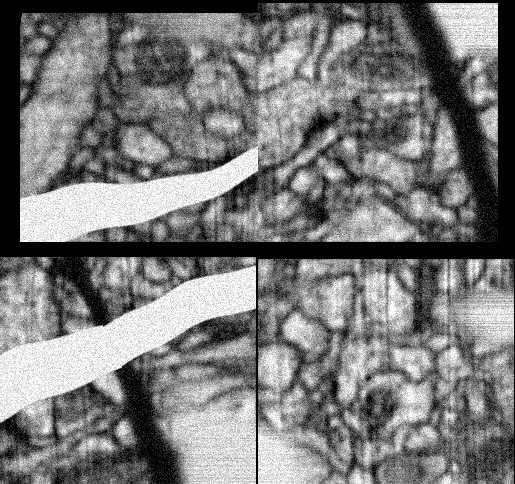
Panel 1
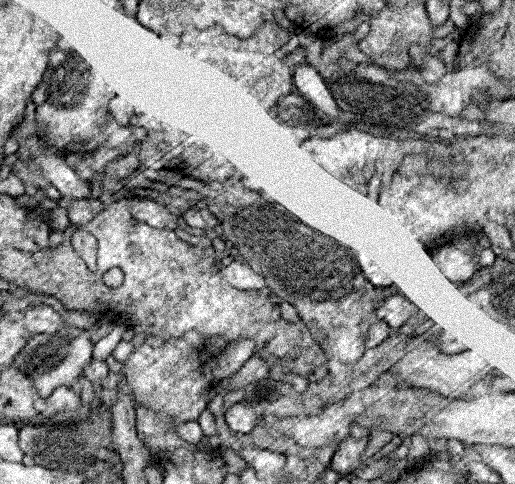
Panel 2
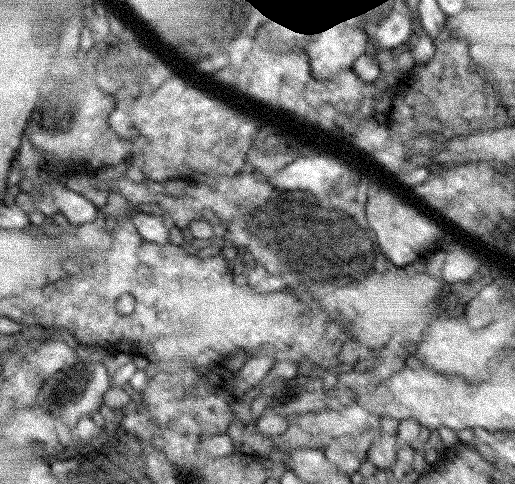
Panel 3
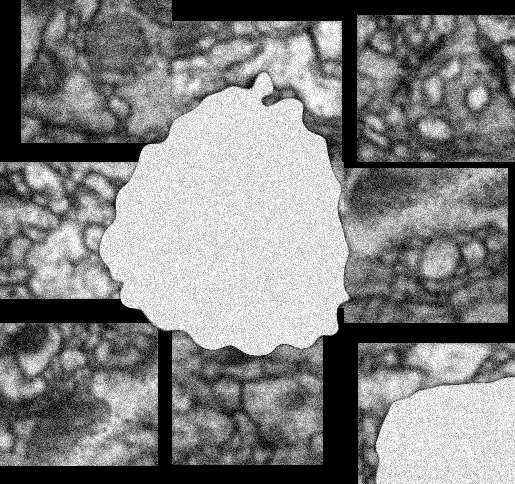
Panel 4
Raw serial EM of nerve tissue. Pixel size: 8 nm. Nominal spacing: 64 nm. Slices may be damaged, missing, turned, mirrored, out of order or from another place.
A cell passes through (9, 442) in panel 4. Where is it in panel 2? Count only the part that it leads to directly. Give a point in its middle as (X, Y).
(4, 445)

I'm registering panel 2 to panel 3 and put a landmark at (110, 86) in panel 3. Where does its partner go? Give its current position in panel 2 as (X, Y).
(153, 23)

